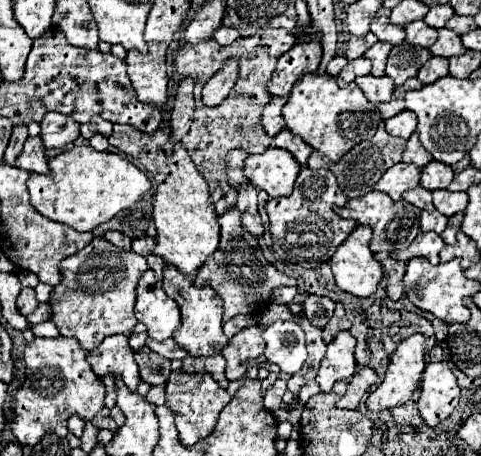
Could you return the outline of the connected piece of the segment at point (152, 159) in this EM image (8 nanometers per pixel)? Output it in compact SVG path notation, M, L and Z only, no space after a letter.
M114 125L114 131L108 137L108 141L118 151L140 161L156 181L152 217L154 217L158 235L156 235L154 253L162 257L166 263L176 265L184 275L196 275L202 263L218 249L218 241L220 241L218 215L210 207L210 195L208 195L206 181L194 167L184 145L182 143L174 145L172 155L164 153L162 147L168 141L168 137L170 137L168 127L162 127L156 133L144 135L130 125Z

